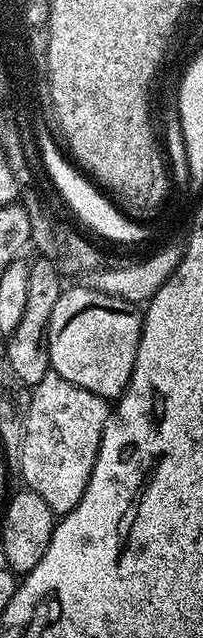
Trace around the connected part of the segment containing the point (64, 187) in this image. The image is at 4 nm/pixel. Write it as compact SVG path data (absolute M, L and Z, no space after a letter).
M35 125L34 134L39 144L40 156L43 159L44 172L49 176L55 190L70 208L71 212L89 229L89 233L94 232L104 240L116 242L118 244L136 244L140 238L132 232L139 230L141 223L124 215L107 195L79 169L69 171L66 168L68 163L67 155L58 148L49 128L44 125Z

